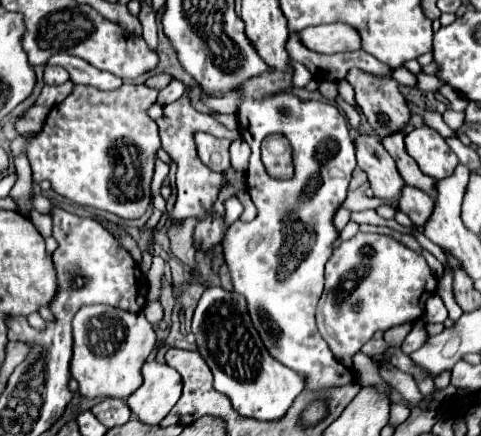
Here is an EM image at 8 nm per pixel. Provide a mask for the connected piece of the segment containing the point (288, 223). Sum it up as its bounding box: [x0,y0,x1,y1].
[222,93,356,393]

